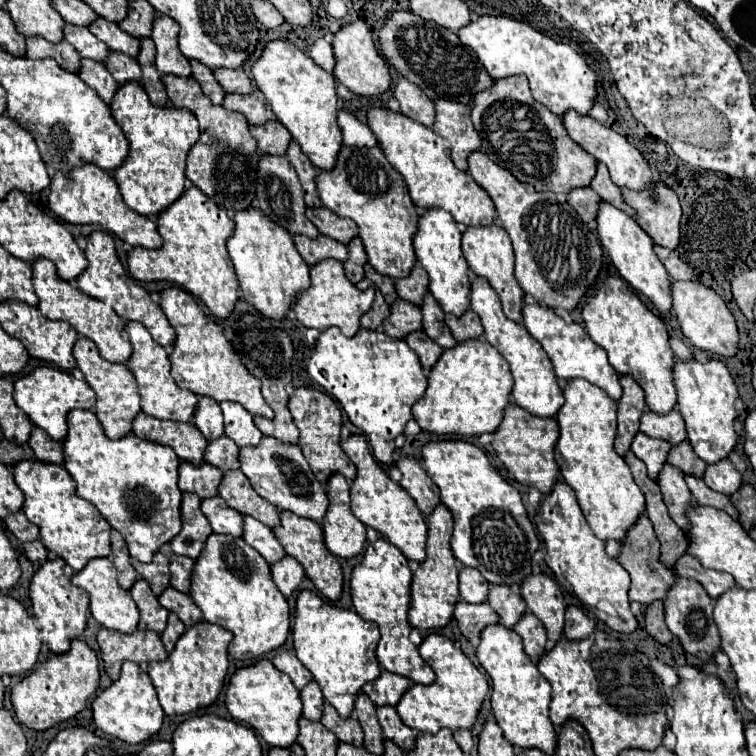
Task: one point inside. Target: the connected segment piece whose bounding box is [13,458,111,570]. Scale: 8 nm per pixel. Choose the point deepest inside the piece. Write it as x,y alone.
69,526

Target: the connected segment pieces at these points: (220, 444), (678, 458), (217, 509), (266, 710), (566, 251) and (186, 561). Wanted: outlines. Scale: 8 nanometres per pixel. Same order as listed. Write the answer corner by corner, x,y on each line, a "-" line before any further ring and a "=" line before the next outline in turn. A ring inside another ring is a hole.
219,436
217,440
211,440
207,444
205,462
221,468
223,472
233,470
233,468
239,468
237,452
239,452
239,446
233,440
229,440
229,436
=
687,440
671,446
669,456
667,456
667,462
673,464
673,466
677,466
681,472
693,474
693,476
699,476
699,478
703,476
705,466
707,466
705,460
701,460
701,458
693,452
693,448
691,448
691,444
689,444
=
219,496
201,500
201,510
207,516
213,532
241,536
241,514
229,508
=
259,660
251,666
239,668
229,684
225,694
225,706
231,718
239,722
247,722
253,730
257,730
269,746
291,746
297,738
297,720
301,716
301,700
299,690
293,686
291,678
279,672
269,660
=
481,150
471,152
467,162
467,172
491,196
499,222
511,236
515,250
515,278
521,290
549,308
573,310
587,288
595,284
601,270
603,248
597,234
583,224
577,212
567,204
565,196
539,194
531,184
519,182
=
169,554
169,570
171,570
171,586
179,592
189,592
189,572
193,568
193,560
189,556

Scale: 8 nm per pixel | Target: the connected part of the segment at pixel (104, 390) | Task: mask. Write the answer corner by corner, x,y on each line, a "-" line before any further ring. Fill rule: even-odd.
83,336
75,342
73,356
75,356
77,368
83,372
83,378
97,394
95,414
97,414
103,430
105,430
105,436
117,440
117,438
129,434
131,432
131,420
141,410
139,408
139,396
137,396
137,382
133,380
133,374
129,372
129,368
125,364
107,362
105,358
101,358
97,352
97,346
89,338
83,338

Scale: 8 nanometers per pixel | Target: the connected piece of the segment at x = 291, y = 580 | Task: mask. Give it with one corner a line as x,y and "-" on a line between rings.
283,556
279,562
275,562
271,566
271,576
273,576
273,582
277,584
277,588
285,596
291,596
291,592
297,590
297,586
301,584
305,572
297,560
293,560
291,556

